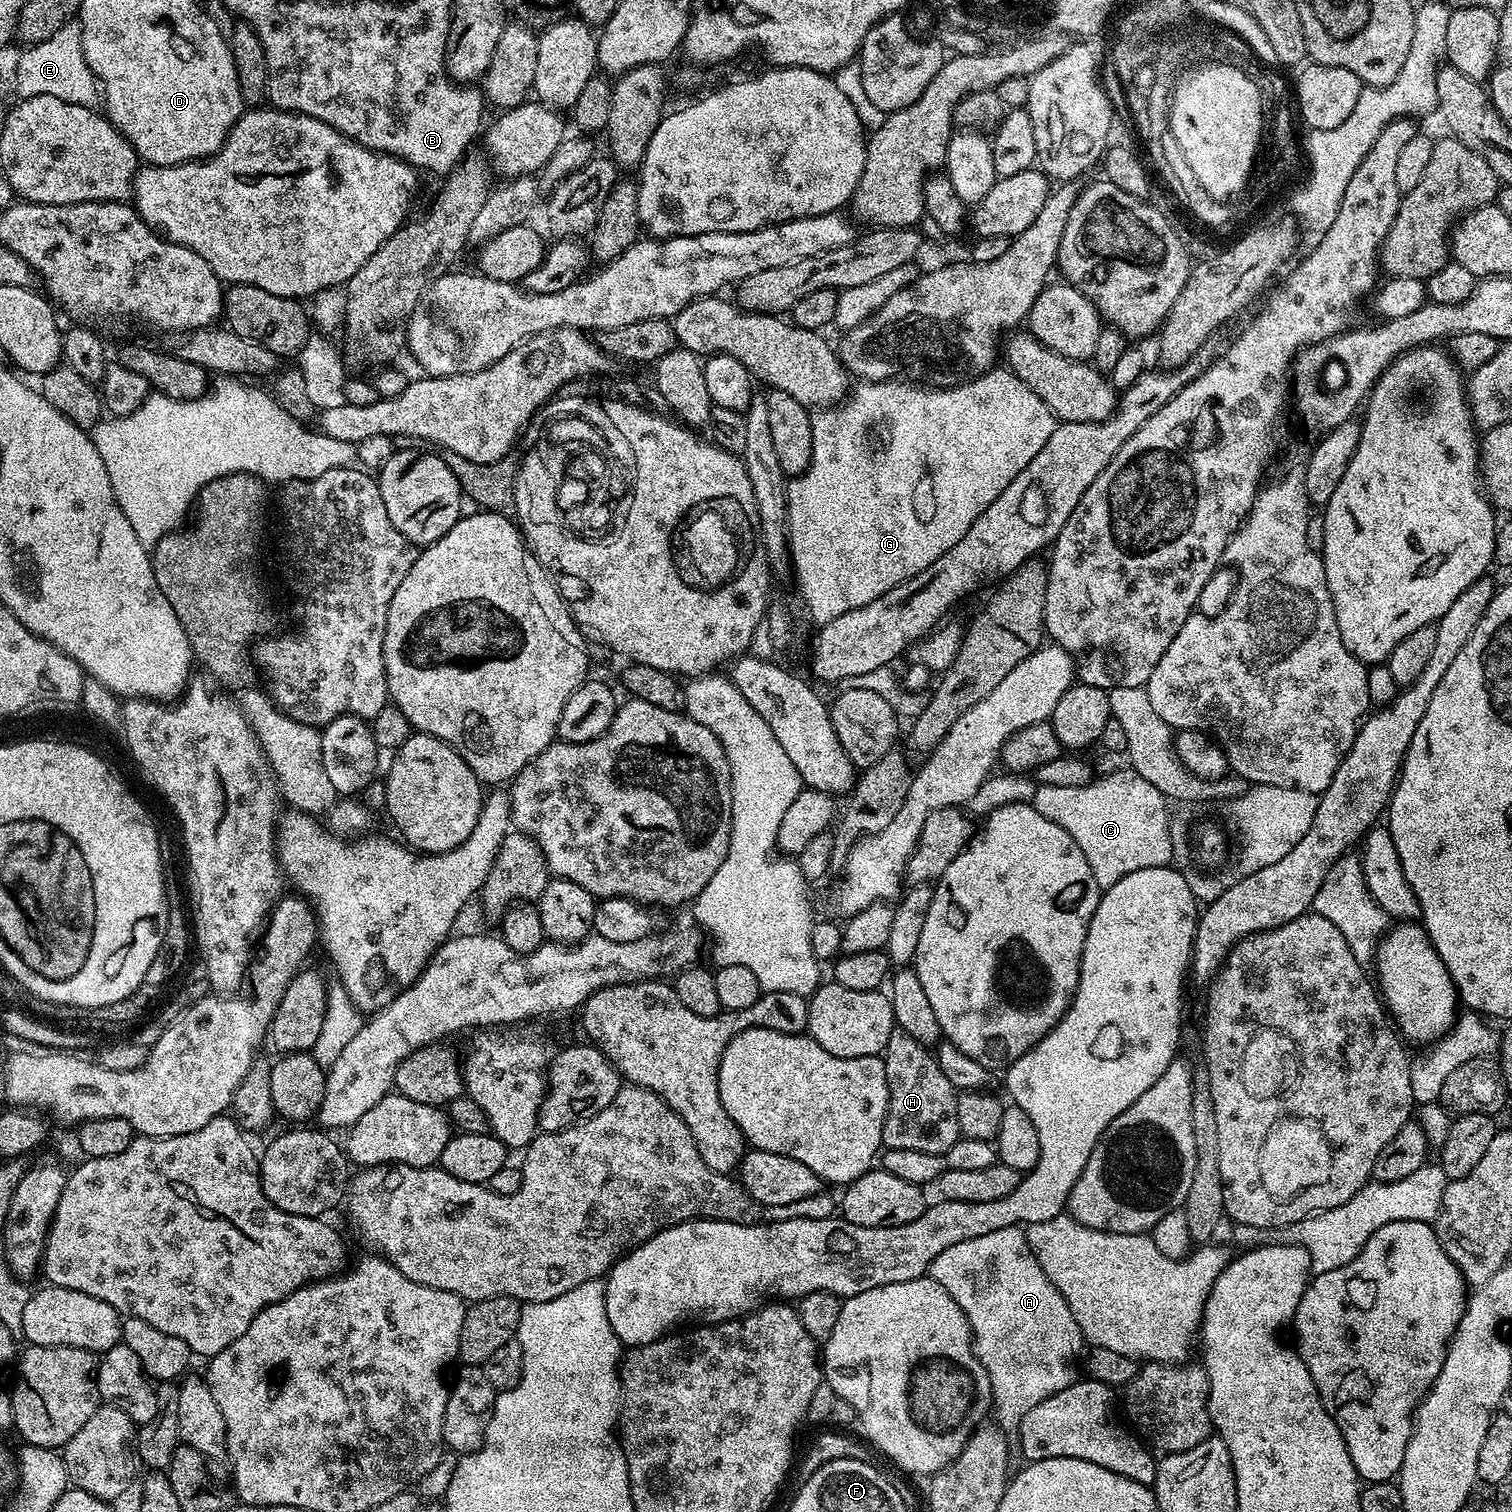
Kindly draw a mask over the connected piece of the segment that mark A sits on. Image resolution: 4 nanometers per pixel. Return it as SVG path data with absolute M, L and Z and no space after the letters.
M1023 1227L990 1230L990 1234L982 1234L982 1238L970 1238L966 1242L958 1242L958 1246L949 1246L948 1249L942 1250L942 1254L938 1254L938 1258L934 1258L934 1262L928 1267L927 1275L931 1276L934 1282L938 1282L938 1286L946 1289L950 1298L954 1298L954 1302L958 1302L962 1314L966 1314L968 1324L972 1328L972 1347L975 1348L976 1357L982 1362L982 1366L990 1378L994 1416L996 1412L994 1420L999 1427L1005 1430L1019 1429L1022 1418L1026 1414L1030 1414L1030 1410L1034 1410L1034 1406L1038 1406L1038 1402L1046 1402L1046 1398L1050 1398L1050 1394L1058 1394L1058 1390L1066 1390L1066 1386L1076 1383L1078 1379L1076 1359L1079 1358L1080 1351L1082 1351L1082 1356L1086 1348L1084 1335L1078 1322L1074 1322L1074 1314L1070 1314L1070 1306L1066 1302L1066 1298L1062 1298L1062 1294L1054 1286L1054 1282L1050 1282L1050 1278L1046 1278L1046 1270L1042 1270L1042 1266L1038 1266L1038 1258L1034 1258L1034 1254L1030 1250Z

